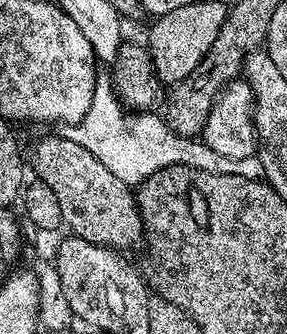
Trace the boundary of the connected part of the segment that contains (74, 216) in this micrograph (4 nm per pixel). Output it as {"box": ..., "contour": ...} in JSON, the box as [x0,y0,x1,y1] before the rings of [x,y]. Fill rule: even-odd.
{"box":[28,135,143,250],"contour":[[[69,135],[46,136],[36,141],[34,153],[31,156],[29,153],[28,164],[34,167],[33,175],[56,193],[62,223],[73,235],[115,250],[127,250],[143,243],[142,215],[135,189],[120,182],[104,162],[88,154],[88,150]]]}

